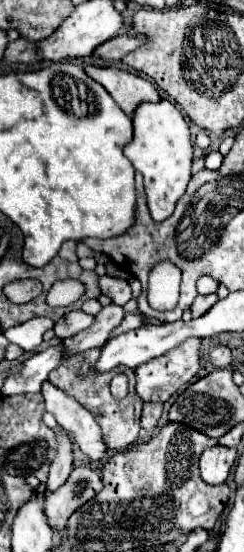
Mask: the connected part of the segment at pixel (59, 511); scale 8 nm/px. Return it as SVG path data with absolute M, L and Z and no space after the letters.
M76 466L68 480L56 490L46 494L44 512L52 528L64 530L70 512L80 508L100 492L100 476L88 466Z

